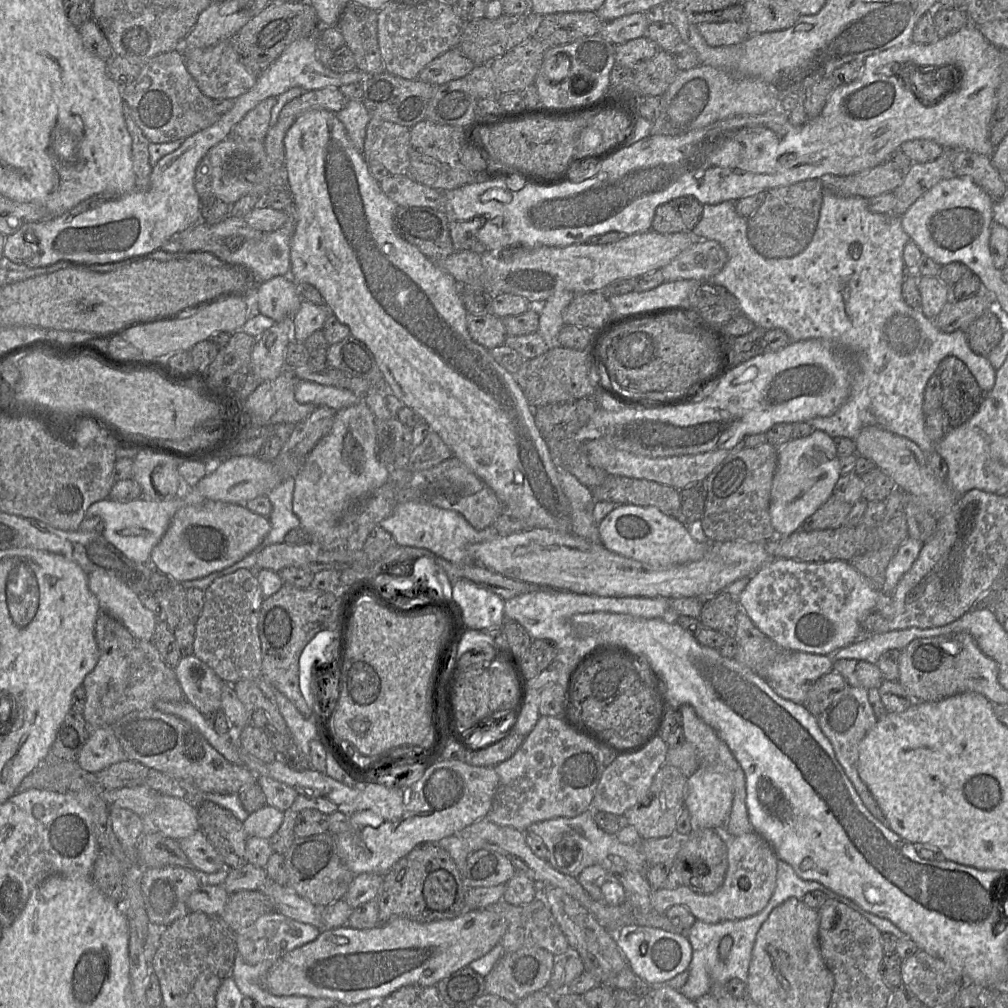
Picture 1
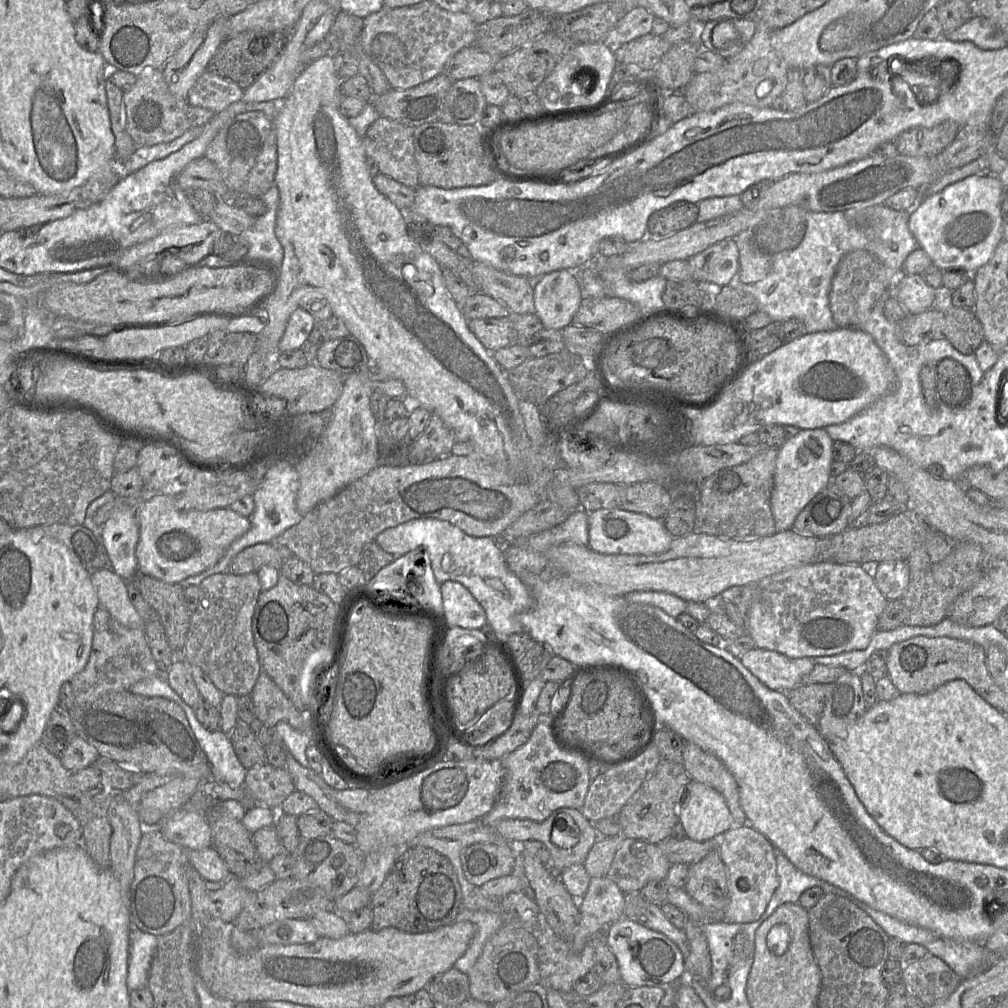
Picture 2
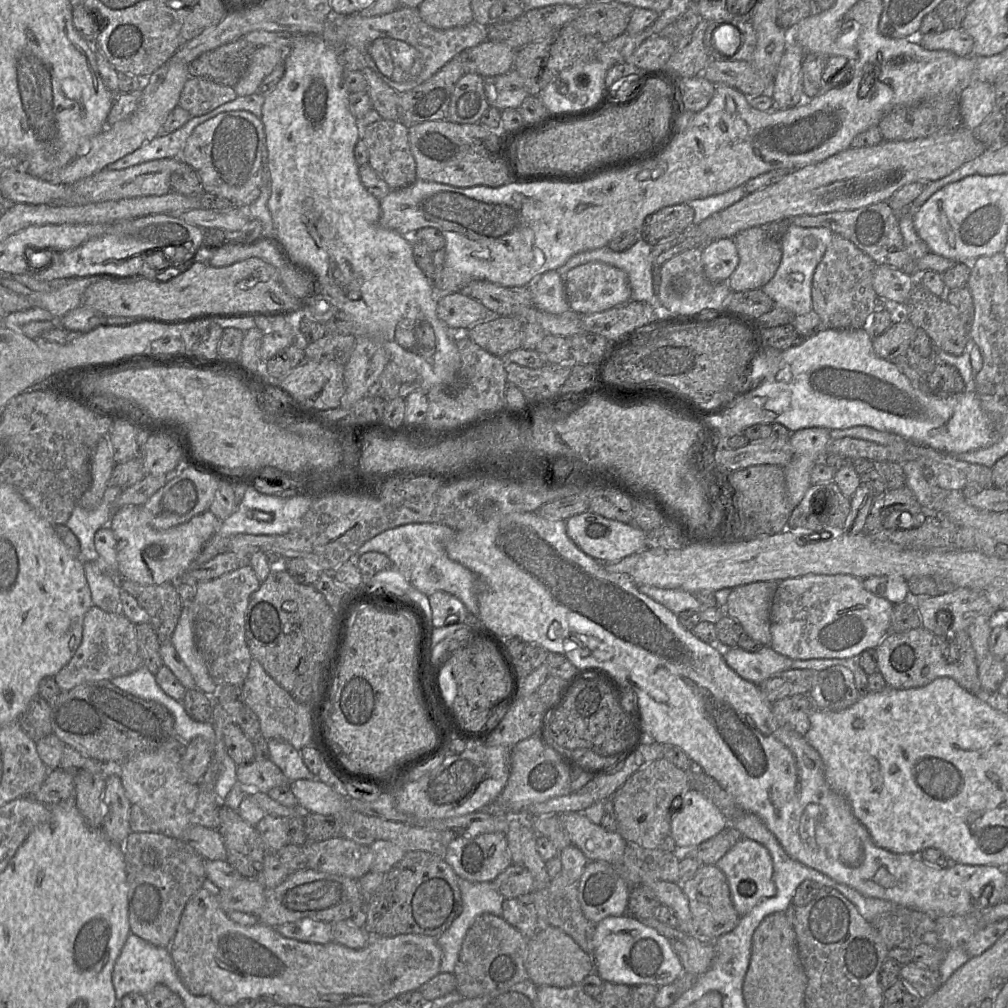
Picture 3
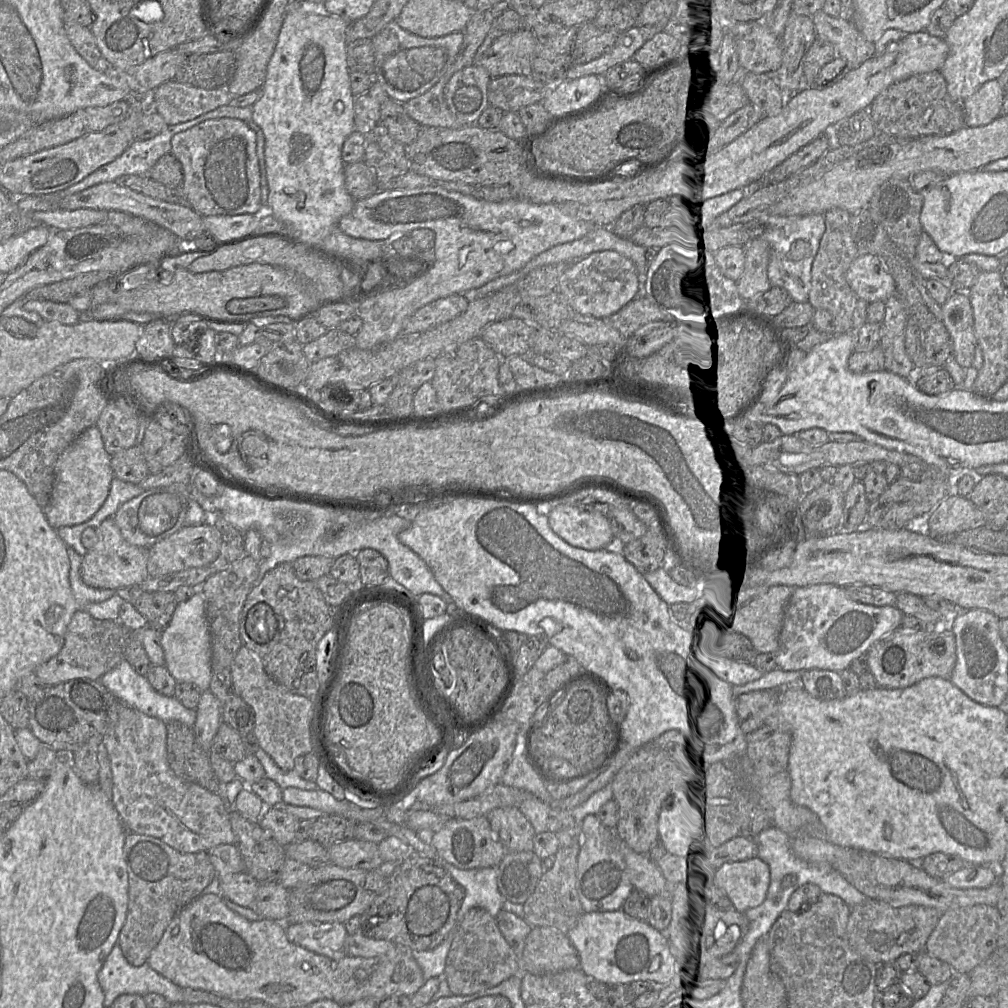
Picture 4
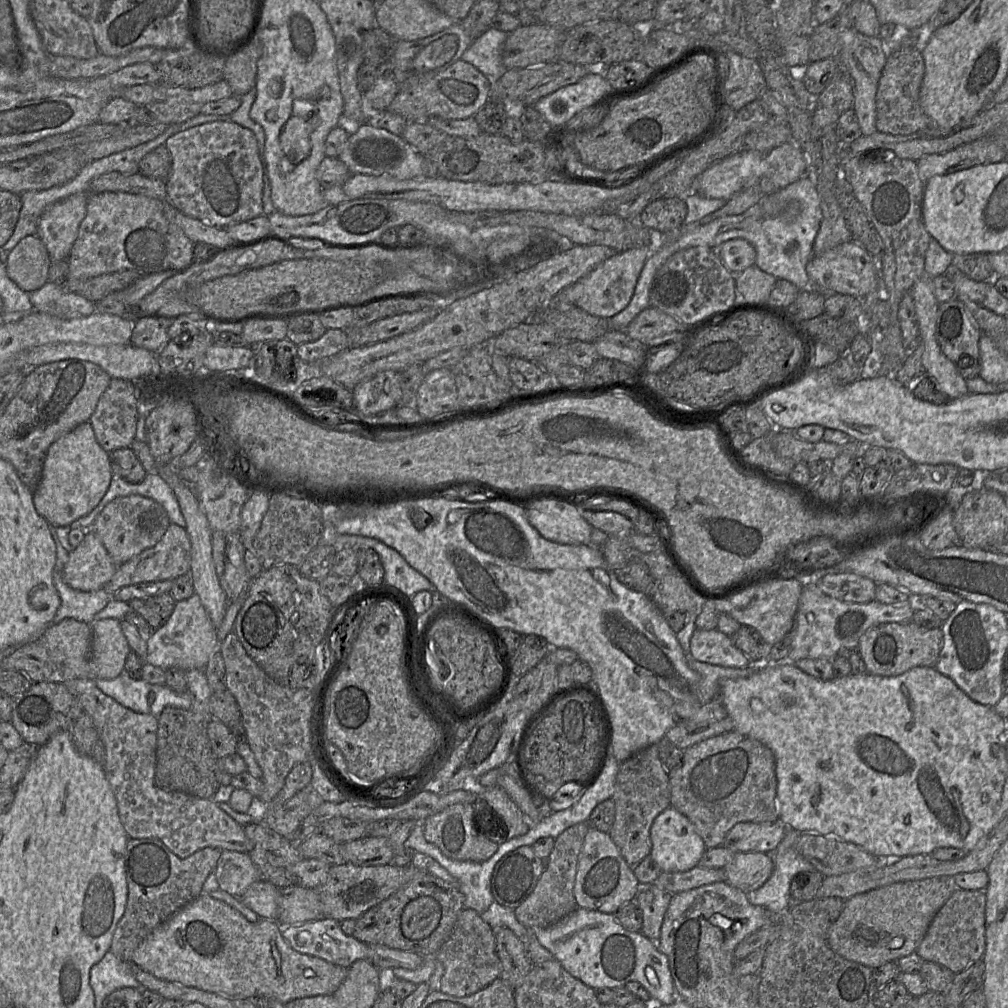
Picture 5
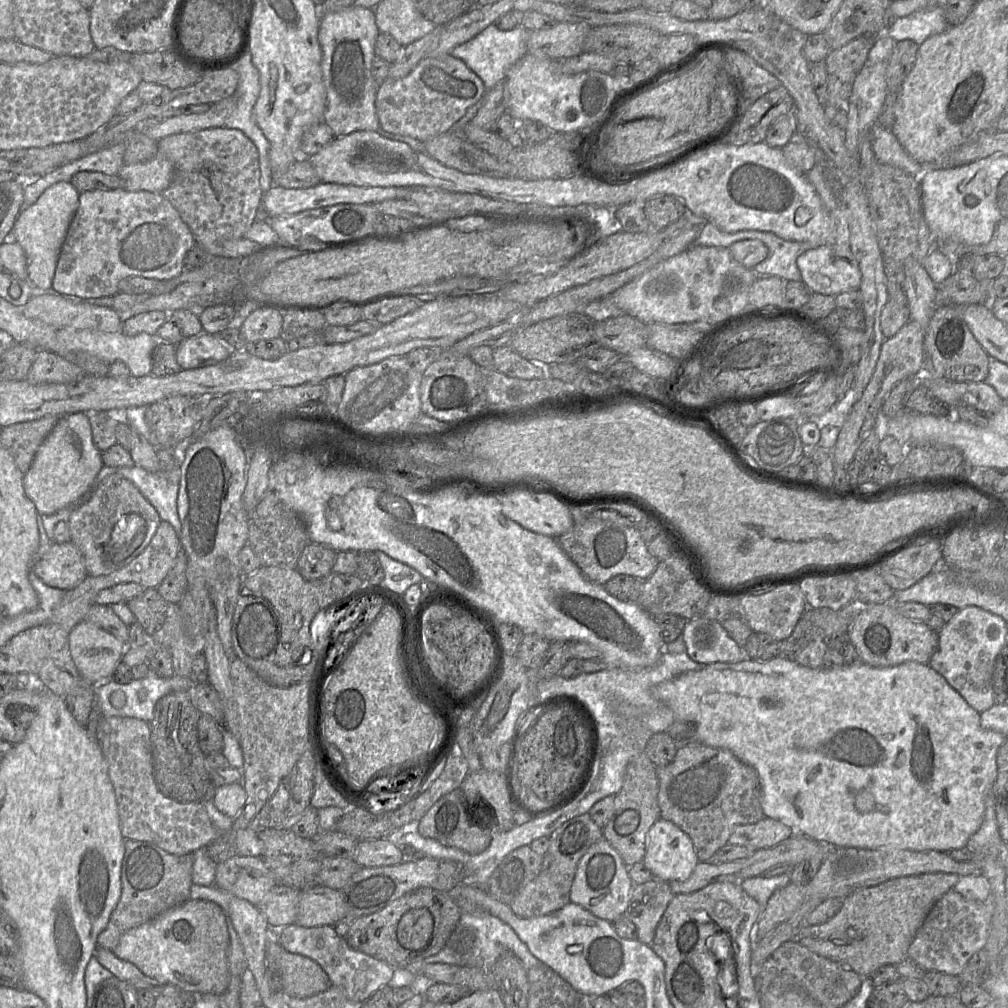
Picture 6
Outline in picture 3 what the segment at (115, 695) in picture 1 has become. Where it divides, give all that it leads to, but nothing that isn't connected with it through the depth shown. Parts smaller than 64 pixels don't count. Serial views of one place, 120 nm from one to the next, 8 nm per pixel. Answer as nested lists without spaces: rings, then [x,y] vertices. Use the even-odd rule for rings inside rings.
[[[92,606],[84,617],[81,644],[68,664],[54,676],[54,680],[62,691],[68,691],[86,682],[111,681],[143,666],[137,644],[136,625],[122,614],[108,613]]]

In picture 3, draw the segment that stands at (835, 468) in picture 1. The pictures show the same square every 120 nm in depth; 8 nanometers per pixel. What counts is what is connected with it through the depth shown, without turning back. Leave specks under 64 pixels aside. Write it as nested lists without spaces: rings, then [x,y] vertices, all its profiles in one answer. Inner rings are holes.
[[[823,427],[804,428],[790,435],[793,456],[783,469],[789,503],[793,508],[801,502],[811,486],[811,471],[825,456],[825,449],[830,441],[829,430]]]

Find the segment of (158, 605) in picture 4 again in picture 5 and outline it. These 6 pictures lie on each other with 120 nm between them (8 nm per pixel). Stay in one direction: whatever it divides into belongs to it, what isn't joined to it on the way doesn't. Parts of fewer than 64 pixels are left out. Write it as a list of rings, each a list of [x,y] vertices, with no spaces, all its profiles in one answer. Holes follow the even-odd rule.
[[[170,593],[137,598],[129,602],[131,609],[139,613],[153,630],[163,626],[171,616],[176,601]]]

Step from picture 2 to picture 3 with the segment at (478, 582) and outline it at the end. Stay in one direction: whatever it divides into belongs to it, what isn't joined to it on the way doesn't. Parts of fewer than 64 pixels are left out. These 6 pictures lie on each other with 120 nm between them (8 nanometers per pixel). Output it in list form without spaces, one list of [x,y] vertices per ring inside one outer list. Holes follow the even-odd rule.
[[[409,523],[386,530],[365,542],[356,556],[367,552],[379,552],[387,555],[393,568],[397,568],[411,584],[423,594],[430,596],[444,591],[463,602],[470,614],[478,616],[478,599],[484,590],[484,582],[471,570],[451,560],[446,545],[457,531],[451,527],[434,523]]]

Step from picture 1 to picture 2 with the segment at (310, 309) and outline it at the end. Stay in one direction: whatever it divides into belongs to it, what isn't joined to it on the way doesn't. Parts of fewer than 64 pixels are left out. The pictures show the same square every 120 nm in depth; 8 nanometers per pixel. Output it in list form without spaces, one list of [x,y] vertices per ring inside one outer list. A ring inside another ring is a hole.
[[[303,308],[294,310],[279,342],[278,350],[282,353],[300,349],[310,336],[316,322],[317,320]]]

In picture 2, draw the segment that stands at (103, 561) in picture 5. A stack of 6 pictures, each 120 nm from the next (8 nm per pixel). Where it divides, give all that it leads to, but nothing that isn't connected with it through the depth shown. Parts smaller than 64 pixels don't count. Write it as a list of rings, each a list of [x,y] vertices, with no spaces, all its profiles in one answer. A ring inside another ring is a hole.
[[[179,488],[159,492],[139,501],[136,517],[139,524],[139,541],[135,555],[138,571],[169,584],[199,574],[217,564],[228,547],[250,529],[250,520],[227,508],[208,511],[181,511],[176,507]]]

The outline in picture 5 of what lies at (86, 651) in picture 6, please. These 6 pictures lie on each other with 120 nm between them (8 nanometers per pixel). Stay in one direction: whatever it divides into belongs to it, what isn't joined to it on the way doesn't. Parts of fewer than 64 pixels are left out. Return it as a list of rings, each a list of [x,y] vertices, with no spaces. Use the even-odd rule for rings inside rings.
[[[100,619],[90,623],[92,628],[91,663],[95,678],[113,679],[123,670],[131,649],[122,632],[120,620]]]

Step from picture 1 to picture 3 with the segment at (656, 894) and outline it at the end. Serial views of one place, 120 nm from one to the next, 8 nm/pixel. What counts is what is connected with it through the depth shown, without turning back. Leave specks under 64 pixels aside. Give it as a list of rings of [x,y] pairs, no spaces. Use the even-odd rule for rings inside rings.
[[[742,837],[715,865],[725,875],[732,904],[741,917],[748,914],[762,900],[776,893],[772,857],[758,842]]]

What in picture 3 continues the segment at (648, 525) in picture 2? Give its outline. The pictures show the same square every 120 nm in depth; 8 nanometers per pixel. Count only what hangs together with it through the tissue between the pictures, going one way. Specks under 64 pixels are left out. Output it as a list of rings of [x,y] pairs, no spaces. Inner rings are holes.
[[[585,512],[574,515],[565,522],[568,537],[586,555],[601,563],[618,561],[646,548],[646,533],[644,531],[599,514]]]

